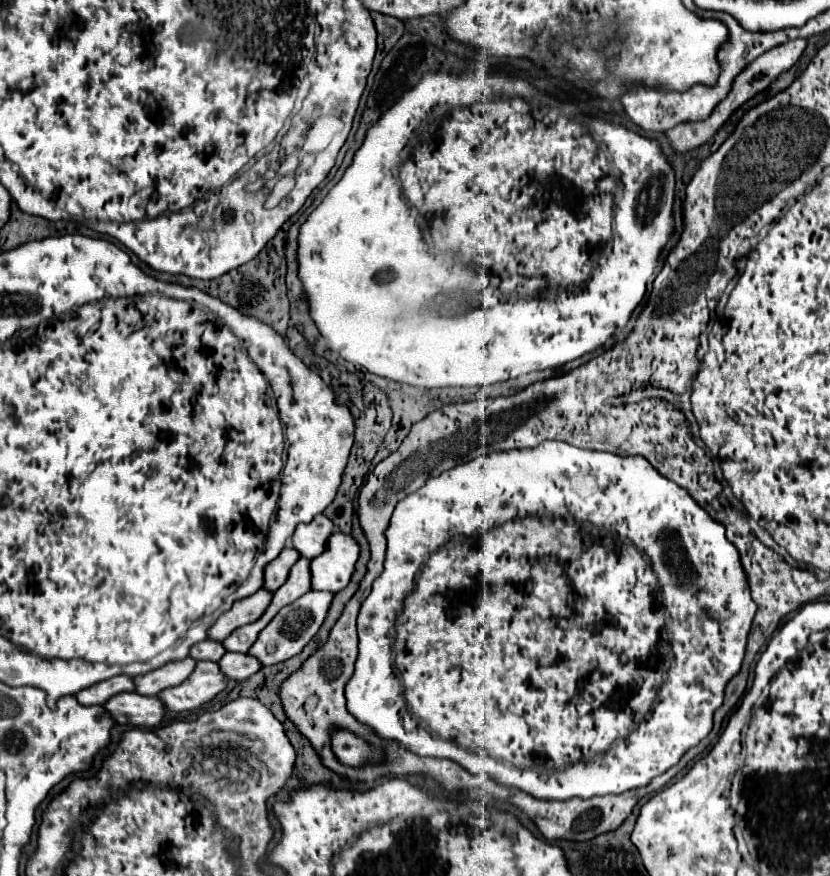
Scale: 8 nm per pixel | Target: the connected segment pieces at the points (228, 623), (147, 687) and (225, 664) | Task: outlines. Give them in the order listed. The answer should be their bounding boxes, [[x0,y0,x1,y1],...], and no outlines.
[[210,589,274,641],[136,657,196,695],[218,653,262,681]]

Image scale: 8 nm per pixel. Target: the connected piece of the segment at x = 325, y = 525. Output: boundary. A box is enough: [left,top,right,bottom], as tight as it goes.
[292,517,334,557]

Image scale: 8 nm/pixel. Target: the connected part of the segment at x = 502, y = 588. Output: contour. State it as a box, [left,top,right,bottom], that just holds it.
[346,441,756,801]

